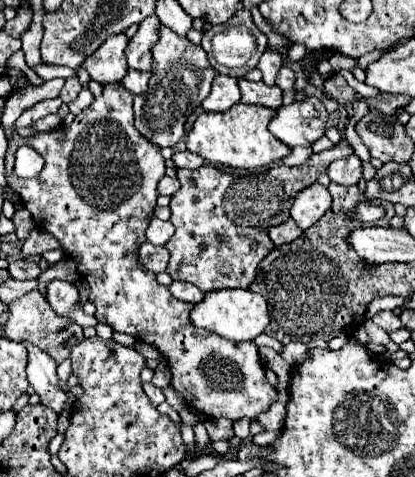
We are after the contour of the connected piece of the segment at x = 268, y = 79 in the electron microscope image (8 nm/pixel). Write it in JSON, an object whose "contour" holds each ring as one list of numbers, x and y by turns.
{"contour":[[266,49,258,61,258,69,262,71,262,81,266,85,276,85,276,77,280,73,280,67,282,67,282,57,276,51]]}

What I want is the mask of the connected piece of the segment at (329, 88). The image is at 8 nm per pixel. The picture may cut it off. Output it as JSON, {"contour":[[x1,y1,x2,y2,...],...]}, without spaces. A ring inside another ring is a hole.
{"contour":[[332,75,326,79,324,83,324,93,328,93,332,99,336,99,338,103,348,103,348,101,354,101,354,99,360,99,360,95,350,89,350,85,344,81,342,75]]}

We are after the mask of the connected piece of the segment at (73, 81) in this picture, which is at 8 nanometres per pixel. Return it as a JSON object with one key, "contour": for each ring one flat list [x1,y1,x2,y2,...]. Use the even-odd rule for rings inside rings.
{"contour":[[70,77,70,79,66,79,66,83,64,83,62,91,60,91,60,99,62,99,64,103,72,103,72,101,78,97,80,89,82,89,82,85,80,85,78,77]]}

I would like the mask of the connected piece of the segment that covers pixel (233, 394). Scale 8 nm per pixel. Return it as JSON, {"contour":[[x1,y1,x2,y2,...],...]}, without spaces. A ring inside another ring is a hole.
{"contour":[[110,83,110,85,106,85,104,91,102,91,102,95,96,97,96,99,92,101,92,105,86,107,80,115,76,115,76,119,74,119,72,125,62,125,62,127,58,127,58,129,54,129,54,131,36,133,36,135,32,135,32,137,20,137,18,133,14,133,14,135,8,139,8,151,6,151,6,183,20,195,22,205,32,213,32,219,36,221,36,225,38,225,40,229,44,229,46,233,50,233,52,237,56,237,56,239,60,241,62,249,70,255,70,259,74,259,74,263,76,263,76,267,78,267,78,273,80,273,82,279,90,285,90,297,88,297,88,299,90,299,90,303,96,305,96,319,108,323,114,331,134,335,136,339,142,339,144,343,154,345,154,347,168,359,168,365,170,365,170,371,172,371,172,387,184,397,184,401,186,401,188,407,194,407,198,413,202,413,202,415,208,417,208,419,218,419,218,417,226,417,226,419,230,419,230,421,238,421,238,419,244,419,244,417,254,419,256,415,266,413,266,411,270,409,270,405,278,399,276,389,274,389,274,387,268,383,268,379,266,379,266,367,264,367,264,363,262,363,262,359,260,359,260,355,258,355,258,345,256,345,254,341,240,341,240,343,234,343,234,341,228,341,228,339,218,337,216,333,210,333,210,331,204,331,204,329,194,327,192,321,190,321,192,305,186,303,186,301,176,299,176,297,170,293,170,289,164,287,164,285,160,285,160,283,156,281,156,275,154,275,152,271,148,271,148,269,138,261,138,249,140,249,142,241,146,241,146,229,148,229,148,225,150,225,150,221,152,221,152,217,154,217,154,207,156,207,156,197,158,197,156,185,158,185,158,181,164,177,164,171,166,171,166,167,164,167,164,159,162,159,162,155,160,155,160,149,158,149,156,145,150,145,150,143,136,131,136,127,134,127,132,93,130,93,128,89,124,89,122,83],[20,145,30,145,30,147,34,147,34,149,44,157,44,161,46,161,42,173,40,173,38,177,34,177,34,179,22,179,22,177,18,177,18,175,14,173,14,153,16,153,16,149,18,149]]}

